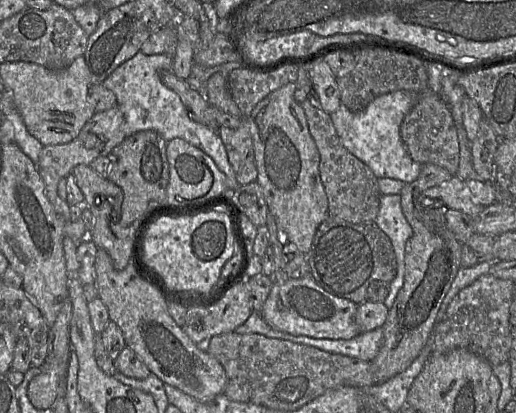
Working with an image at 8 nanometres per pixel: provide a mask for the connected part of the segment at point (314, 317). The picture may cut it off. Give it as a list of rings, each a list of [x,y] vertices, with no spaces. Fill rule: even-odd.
[[[310,270],[303,278],[274,282],[260,313],[272,328],[291,335],[316,339],[352,339],[361,333],[354,322],[357,306],[351,300],[325,291],[313,279]]]

